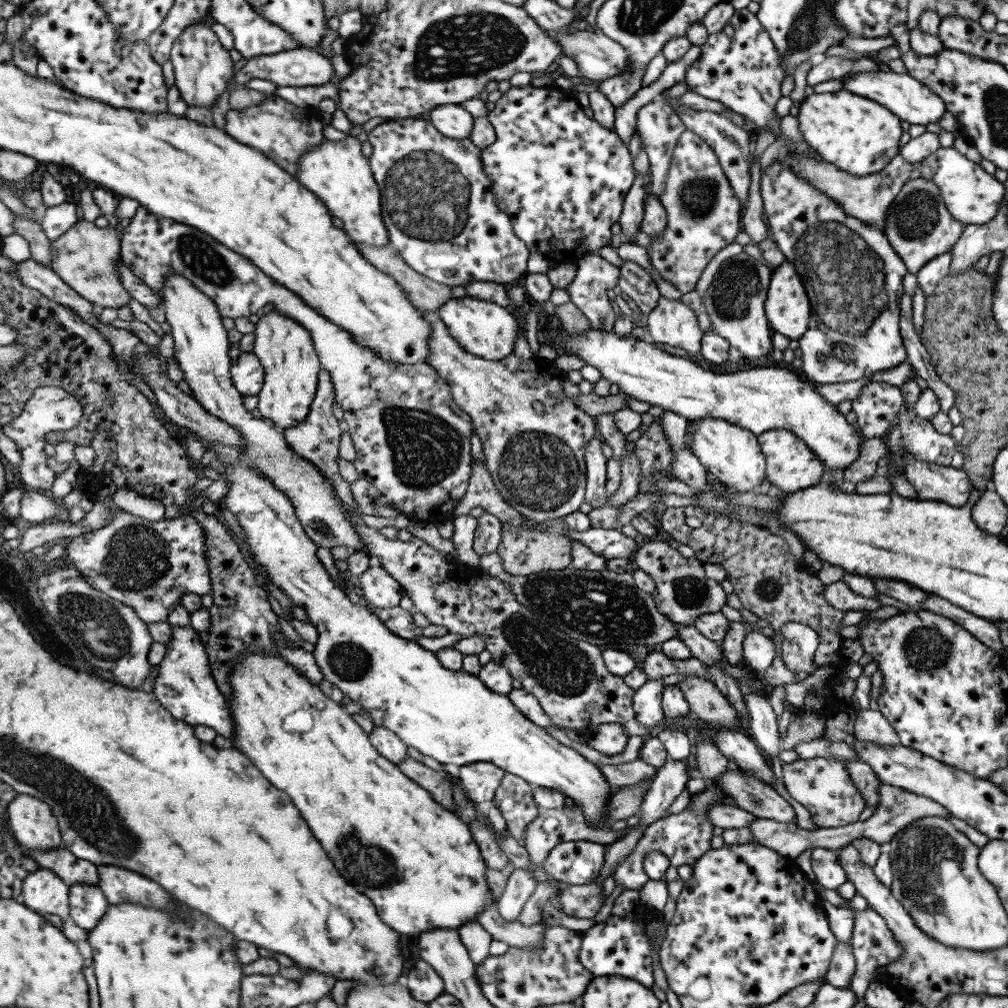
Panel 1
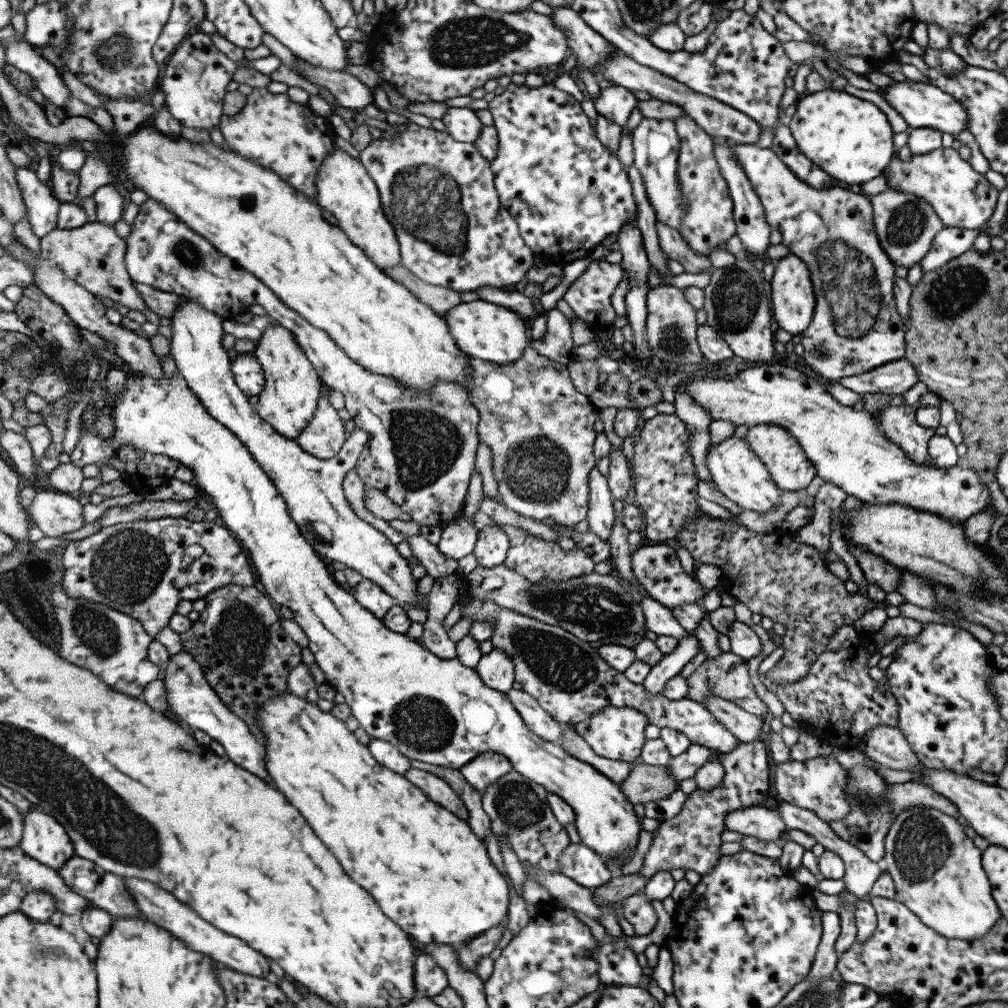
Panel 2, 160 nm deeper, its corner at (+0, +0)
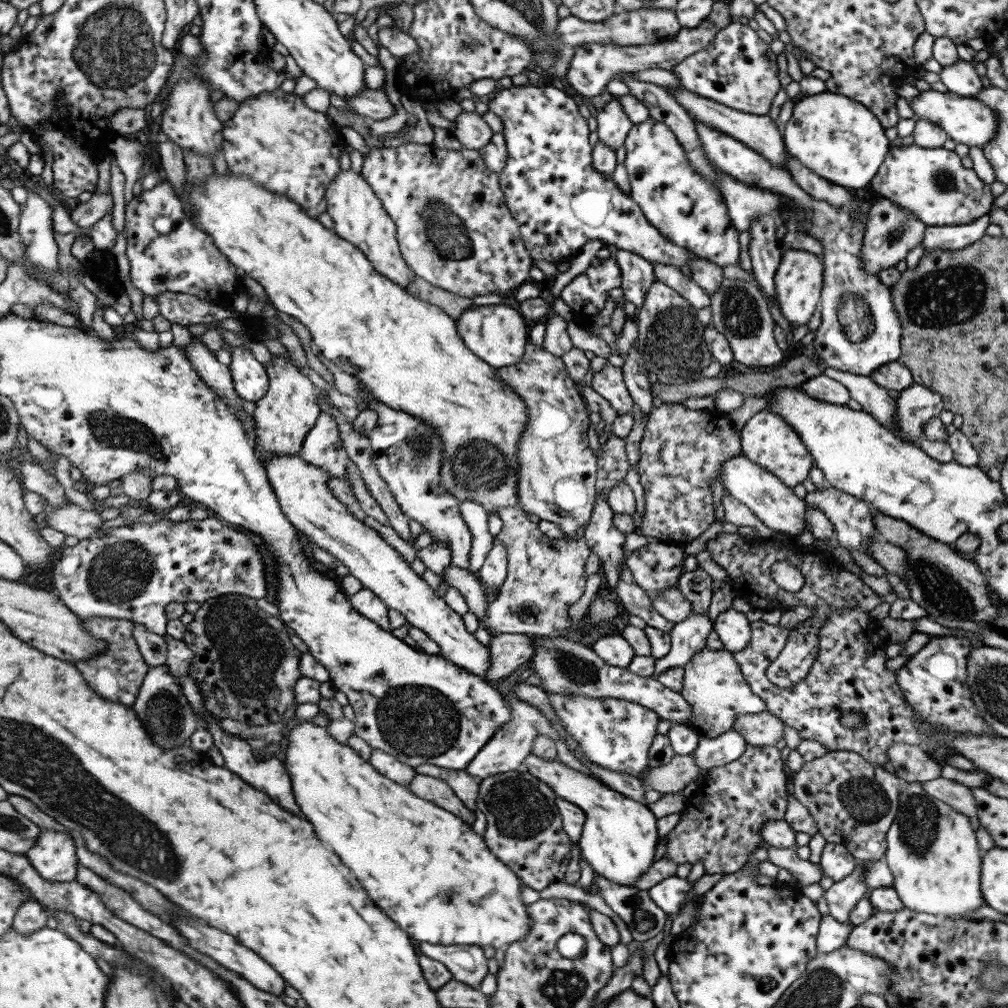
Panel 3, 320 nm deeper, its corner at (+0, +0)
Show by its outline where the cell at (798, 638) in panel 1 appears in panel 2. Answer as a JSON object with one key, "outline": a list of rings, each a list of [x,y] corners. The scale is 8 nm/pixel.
{"outline":[[[852,624],[841,625],[799,681],[793,682],[783,675],[777,675],[782,671],[781,662],[777,662],[769,674],[758,676],[762,685],[775,695],[795,724],[804,725],[808,729],[823,727],[833,731],[836,722],[839,725],[837,730],[841,728],[847,733],[846,744],[855,743],[863,740],[865,733],[877,725],[897,728],[897,702],[891,696],[889,686],[881,694],[877,690],[877,681],[867,674],[867,660],[874,651],[872,644],[871,632],[859,634]]]}

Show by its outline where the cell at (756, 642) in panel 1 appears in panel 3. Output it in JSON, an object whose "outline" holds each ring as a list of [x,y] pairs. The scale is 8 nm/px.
{"outline":[[[731,607],[715,617],[712,630],[719,637],[723,650],[731,654],[743,650],[750,639],[750,623],[745,613],[737,612]]]}

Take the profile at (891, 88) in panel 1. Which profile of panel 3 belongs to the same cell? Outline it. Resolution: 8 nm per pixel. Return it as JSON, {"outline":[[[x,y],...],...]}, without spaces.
{"outline":[[[929,89],[929,91],[921,91],[908,103],[918,119],[934,122],[945,131],[948,138],[957,144],[984,148],[988,140],[993,138],[997,132],[998,116],[996,112],[974,98],[963,98],[949,91],[941,93]]]}

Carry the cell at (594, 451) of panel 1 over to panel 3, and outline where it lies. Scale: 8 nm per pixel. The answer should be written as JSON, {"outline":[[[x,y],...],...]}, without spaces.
{"outline":[[[596,492],[595,504],[582,536],[585,548],[600,560],[604,580],[611,588],[615,588],[622,571],[620,560],[624,557],[625,535],[613,528],[611,517],[614,512],[600,494]]]}

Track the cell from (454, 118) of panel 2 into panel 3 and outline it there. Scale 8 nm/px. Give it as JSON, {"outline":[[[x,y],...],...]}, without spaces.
{"outline":[[[461,111],[451,124],[450,133],[461,146],[471,150],[485,146],[493,133],[482,116],[475,112]]]}

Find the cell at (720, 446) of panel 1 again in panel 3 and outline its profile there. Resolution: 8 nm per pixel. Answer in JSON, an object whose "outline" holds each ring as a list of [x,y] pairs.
{"outline":[[[742,453],[728,458],[721,465],[720,483],[725,493],[744,504],[768,529],[777,535],[796,536],[807,530],[806,503],[799,499],[792,488],[784,486],[777,477],[747,460]]]}

